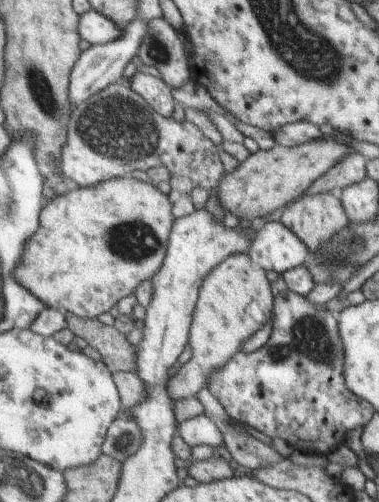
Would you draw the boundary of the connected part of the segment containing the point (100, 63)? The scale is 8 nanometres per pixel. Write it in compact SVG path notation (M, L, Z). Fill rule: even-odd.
M134 19L128 26L125 26L124 34L108 44L95 44L80 53L72 72L70 73L70 86L68 86L68 100L70 100L71 111L81 102L88 100L94 94L102 92L111 84L120 83L122 71L131 61L137 61L137 52L140 44L146 38L148 22L146 20Z

